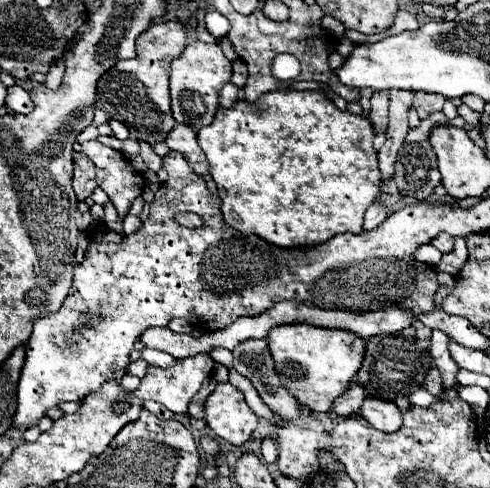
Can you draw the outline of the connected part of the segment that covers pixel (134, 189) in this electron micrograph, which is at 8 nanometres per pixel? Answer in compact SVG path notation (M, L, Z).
M98 140L84 142L82 152L96 166L96 182L114 202L120 216L126 216L134 198L144 190L144 178L134 166L114 148L100 144Z

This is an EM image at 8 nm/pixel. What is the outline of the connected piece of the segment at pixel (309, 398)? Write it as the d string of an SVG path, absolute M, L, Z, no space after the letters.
M306 322L272 328L268 334L268 346L280 380L292 390L296 400L312 412L328 412L332 408L334 400L348 390L366 352L366 340L350 330L322 328Z

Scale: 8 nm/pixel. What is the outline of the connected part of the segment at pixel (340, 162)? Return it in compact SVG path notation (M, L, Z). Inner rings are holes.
M282 88L282 90L272 90L262 94L256 102L236 102L230 110L228 108L218 108L216 118L210 126L204 126L198 132L198 144L206 154L208 160L208 172L216 182L218 188L218 196L222 198L222 218L224 224L228 224L234 230L240 230L240 234L256 234L262 240L266 240L268 244L280 246L280 248L310 248L310 246L318 246L328 242L330 238L334 238L340 232L362 232L362 222L364 222L364 212L368 208L368 204L378 196L380 192L380 170L378 170L378 158L376 158L376 150L372 146L374 140L374 132L370 122L364 116L356 116L350 112L342 112L334 106L334 102L326 100L326 96L322 92L310 92L310 90L294 90L294 88Z

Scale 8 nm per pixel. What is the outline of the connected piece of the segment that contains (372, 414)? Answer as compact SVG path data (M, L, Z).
M366 398L362 404L362 416L380 432L396 432L402 428L402 412L394 402L376 402L376 398Z

